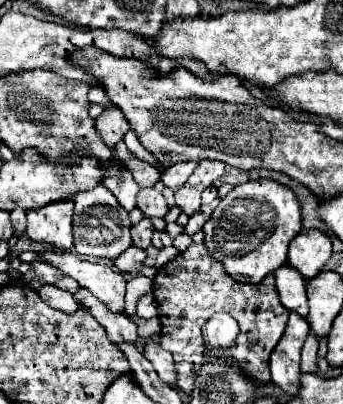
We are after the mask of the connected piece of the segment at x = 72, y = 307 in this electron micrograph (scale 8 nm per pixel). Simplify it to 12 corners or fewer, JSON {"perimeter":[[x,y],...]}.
{"perimeter":[[50,284],[38,290],[50,308],[74,314],[80,308],[70,292]]}

